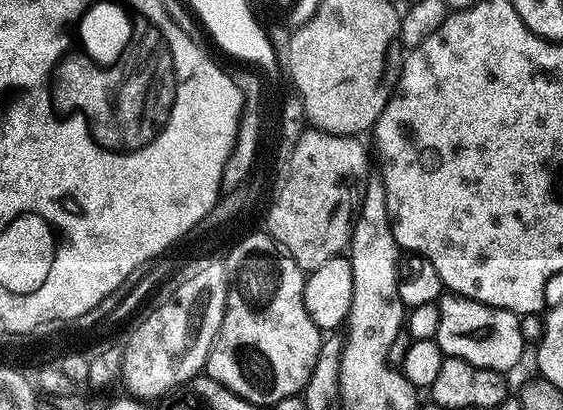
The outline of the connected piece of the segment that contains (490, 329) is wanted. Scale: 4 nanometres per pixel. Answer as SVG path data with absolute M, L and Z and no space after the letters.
M455 295L441 296L438 304L440 318L434 340L445 357L466 359L466 363L474 363L474 367L486 367L503 374L523 359L524 329L517 314Z

